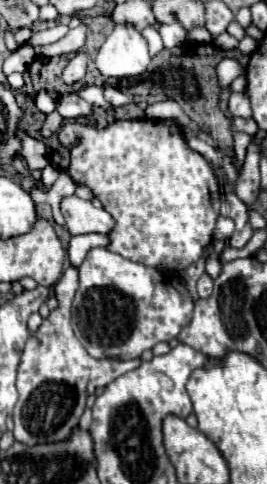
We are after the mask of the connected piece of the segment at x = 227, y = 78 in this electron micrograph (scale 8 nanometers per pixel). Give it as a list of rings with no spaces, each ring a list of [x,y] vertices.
[[[220,62],[216,66],[216,78],[220,82],[220,88],[228,88],[232,84],[234,78],[238,78],[242,74],[240,64],[238,62]]]

